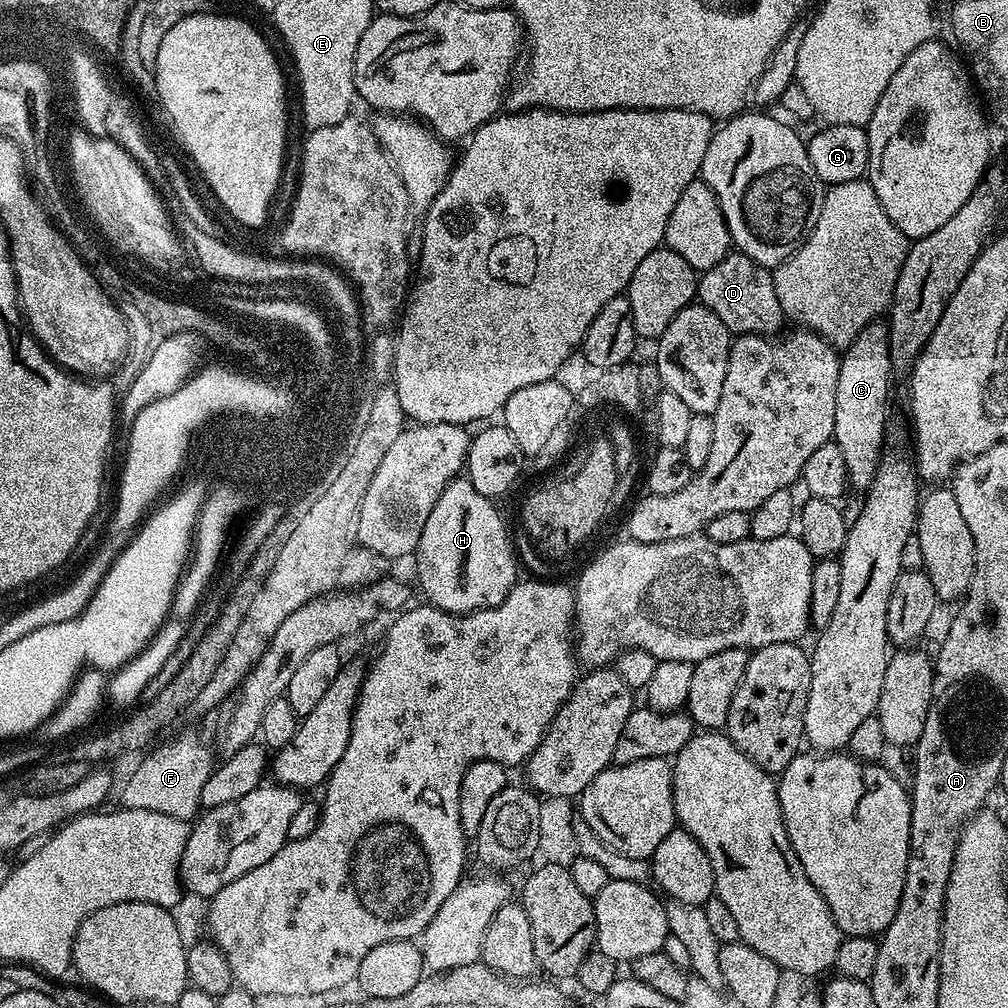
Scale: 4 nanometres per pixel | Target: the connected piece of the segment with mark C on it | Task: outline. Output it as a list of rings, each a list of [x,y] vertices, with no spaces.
[[[873,322],[865,326],[858,334],[854,343],[843,349],[840,357],[840,373],[838,374],[838,390],[834,390],[834,430],[832,439],[836,441],[838,450],[846,461],[848,483],[860,494],[868,491],[868,487],[876,477],[876,467],[882,459],[884,446],[884,427],[888,424],[888,387],[891,386],[891,376],[894,375],[890,350],[888,349],[888,329],[883,323]]]

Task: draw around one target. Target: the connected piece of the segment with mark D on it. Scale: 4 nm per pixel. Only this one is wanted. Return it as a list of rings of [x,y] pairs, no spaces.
[[[739,250],[722,258],[718,266],[702,273],[698,280],[698,300],[705,308],[718,314],[732,334],[771,337],[779,333],[779,328],[786,323],[778,294],[774,290],[772,272]]]

